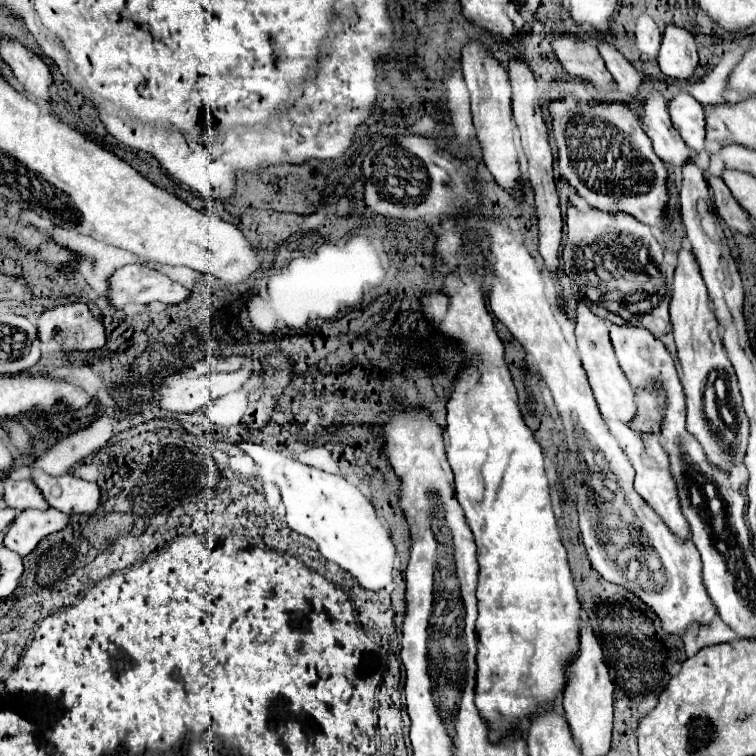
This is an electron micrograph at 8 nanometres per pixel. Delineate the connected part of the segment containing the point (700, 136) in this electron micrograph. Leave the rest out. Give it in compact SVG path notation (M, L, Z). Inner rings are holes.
M680 92L668 102L668 114L672 120L672 126L680 132L682 140L694 148L694 152L700 152L704 148L704 110L698 100L694 100L690 94Z

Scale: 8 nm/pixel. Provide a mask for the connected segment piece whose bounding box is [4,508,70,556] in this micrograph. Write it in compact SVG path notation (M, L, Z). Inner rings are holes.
M50 508L46 512L40 512L40 510L24 510L10 524L10 528L6 532L6 538L4 538L4 544L10 550L18 552L20 556L26 556L26 554L30 554L36 548L36 544L44 536L66 528L68 518L70 516L64 516L64 512L58 512L54 508Z

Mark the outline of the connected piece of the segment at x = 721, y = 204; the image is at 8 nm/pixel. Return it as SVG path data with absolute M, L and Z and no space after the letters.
M708 178L708 188L714 194L714 204L716 204L716 212L718 216L730 226L740 230L742 234L750 234L752 232L752 224L748 222L748 214L740 208L740 204L732 198L730 190L726 188L726 184L722 182L722 178Z

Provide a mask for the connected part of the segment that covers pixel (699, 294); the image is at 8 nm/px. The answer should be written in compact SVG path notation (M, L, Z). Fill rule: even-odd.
M680 250L678 254L678 266L674 270L674 290L672 290L672 304L670 304L670 316L672 316L672 334L676 340L676 348L678 348L678 360L682 366L682 384L684 384L684 392L686 392L686 404L688 404L688 432L694 434L700 444L704 446L704 452L708 456L708 460L724 470L730 470L730 464L736 456L736 444L728 444L718 430L712 428L712 422L706 416L704 410L704 394L706 388L712 384L712 380L716 378L724 378L726 382L726 394L734 406L734 412L738 416L738 420L744 416L742 414L742 396L738 390L738 382L736 382L736 374L734 368L728 360L728 356L724 354L724 346L720 340L720 330L718 330L718 320L710 308L710 298L708 298L708 290L706 284L700 276L700 268L698 262L694 258L694 254L690 250Z

